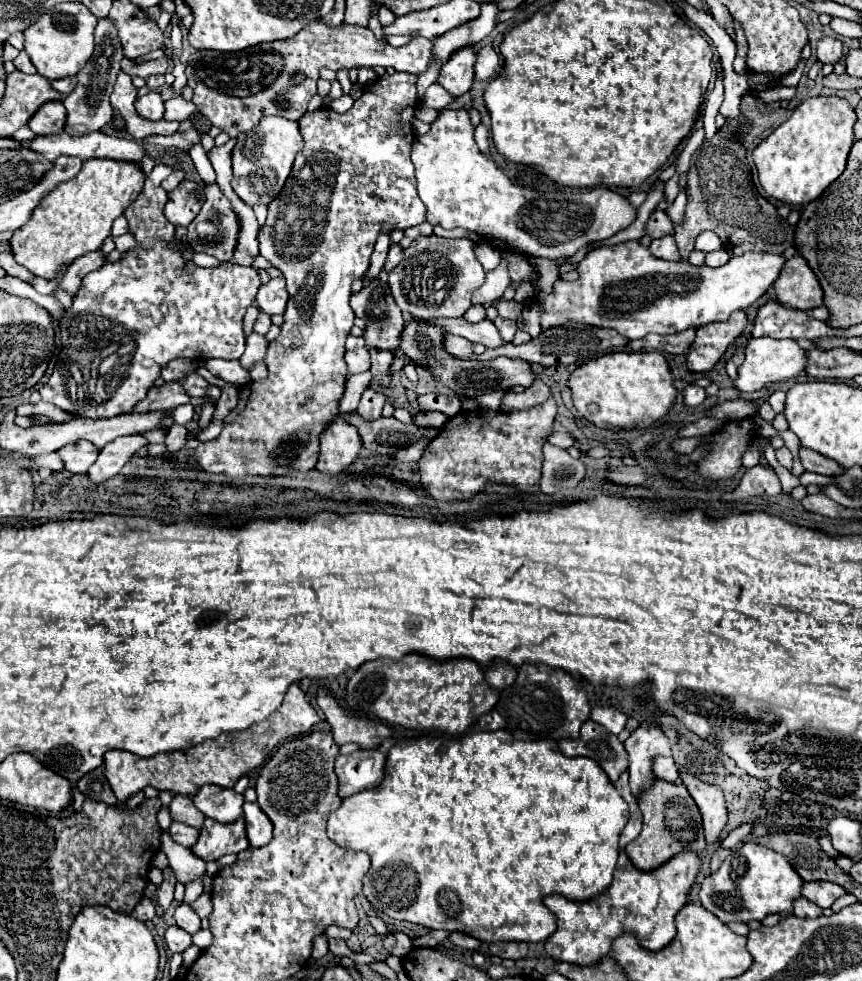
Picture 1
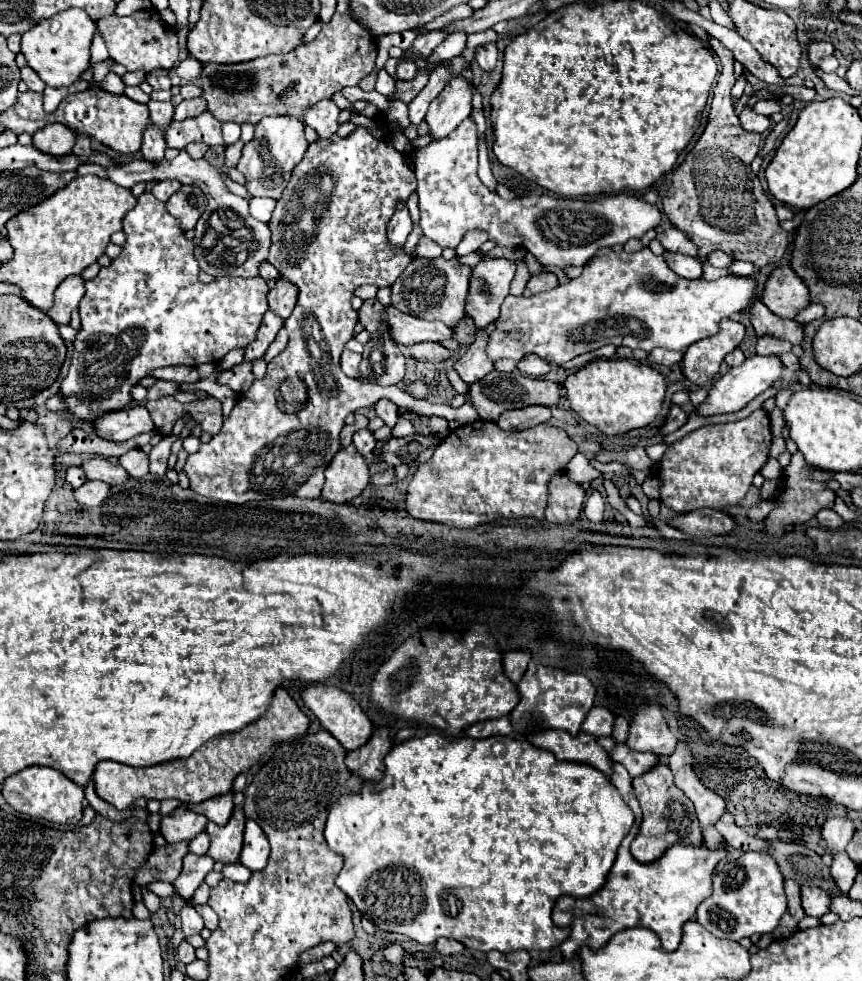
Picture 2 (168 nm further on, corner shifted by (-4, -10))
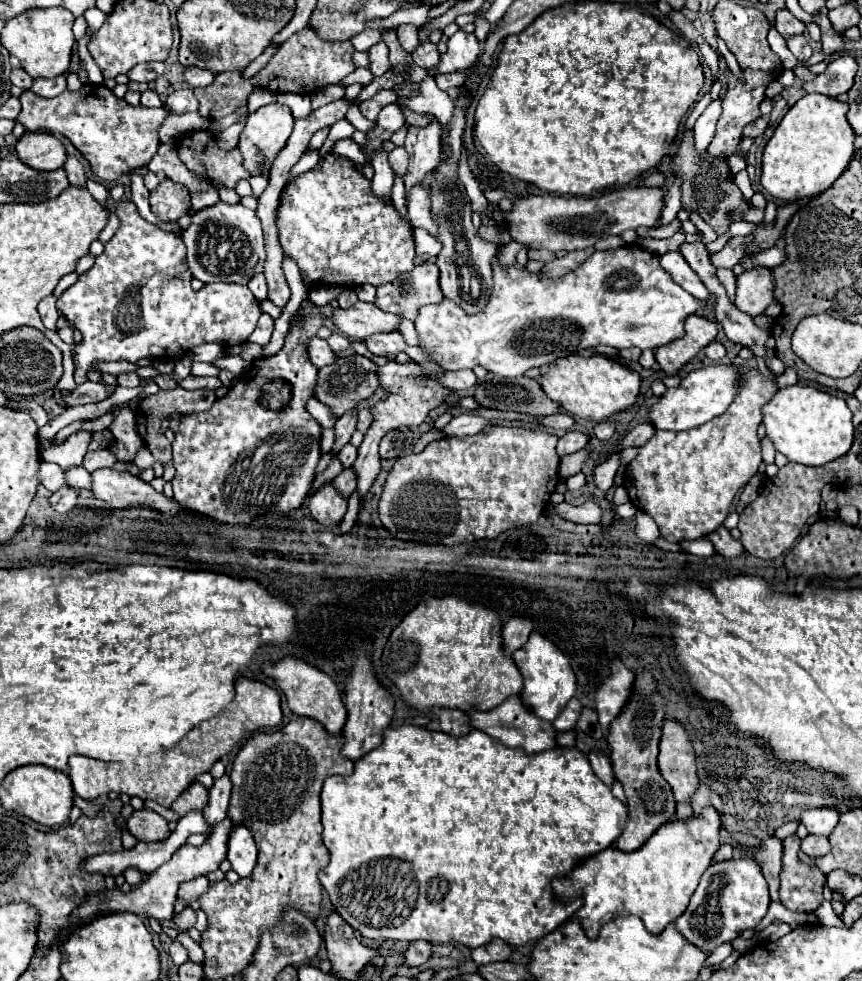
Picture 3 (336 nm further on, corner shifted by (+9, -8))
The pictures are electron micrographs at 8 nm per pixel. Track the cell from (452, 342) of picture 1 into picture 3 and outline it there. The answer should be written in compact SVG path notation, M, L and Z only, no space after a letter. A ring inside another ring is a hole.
M378 332L378 334L374 334L374 336L368 336L368 338L364 340L364 346L366 346L374 356L384 356L384 354L388 354L388 352L398 354L398 352L404 352L404 350L408 348L398 332Z

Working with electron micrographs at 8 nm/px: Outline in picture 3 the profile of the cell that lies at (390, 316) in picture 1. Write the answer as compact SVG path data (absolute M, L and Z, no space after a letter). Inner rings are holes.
M348 356L340 358L334 364L328 364L326 368L318 370L318 384L314 388L314 398L320 400L330 408L334 418L340 418L342 414L354 410L362 400L372 396L378 388L378 376L376 376L376 364L364 356Z

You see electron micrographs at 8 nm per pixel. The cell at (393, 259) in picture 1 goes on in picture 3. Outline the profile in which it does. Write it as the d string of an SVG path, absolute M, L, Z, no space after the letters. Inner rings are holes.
M400 176L394 178L394 192L392 192L392 200L394 200L394 206L396 210L406 216L406 204L404 204L404 182Z

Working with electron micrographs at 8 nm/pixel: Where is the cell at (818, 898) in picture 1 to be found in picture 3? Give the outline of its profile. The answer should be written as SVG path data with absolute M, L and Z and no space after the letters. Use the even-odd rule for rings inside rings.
M788 836L784 840L782 872L780 872L780 902L794 912L814 912L822 902L826 876L816 866L800 862L800 838Z

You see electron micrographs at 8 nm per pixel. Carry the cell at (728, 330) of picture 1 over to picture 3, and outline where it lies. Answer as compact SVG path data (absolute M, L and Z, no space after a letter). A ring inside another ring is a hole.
M698 314L686 318L686 332L682 338L654 350L656 362L666 374L676 374L690 358L694 358L704 346L708 346L718 334L718 326Z

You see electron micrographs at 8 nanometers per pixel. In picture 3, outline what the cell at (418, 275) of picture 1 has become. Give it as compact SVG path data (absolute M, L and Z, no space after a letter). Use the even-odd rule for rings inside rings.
M424 262L414 266L414 270L400 274L394 282L378 286L374 304L380 310L414 320L418 316L418 308L438 304L442 300L444 296L438 286L438 268L436 264Z

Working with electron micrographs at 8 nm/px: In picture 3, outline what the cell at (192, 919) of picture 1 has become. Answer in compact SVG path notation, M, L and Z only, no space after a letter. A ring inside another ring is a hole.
M186 906L180 914L174 916L174 924L176 924L176 928L178 928L180 932L190 930L190 928L196 924L196 914L194 914L194 910L192 910L190 906Z

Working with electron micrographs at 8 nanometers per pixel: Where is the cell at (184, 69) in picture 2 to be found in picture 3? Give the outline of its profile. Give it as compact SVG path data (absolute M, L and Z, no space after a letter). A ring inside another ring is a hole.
M186 68L184 72L184 78L186 82L192 86L192 88L204 88L204 86L210 86L214 82L214 74L208 72L208 70L202 70L202 68Z

